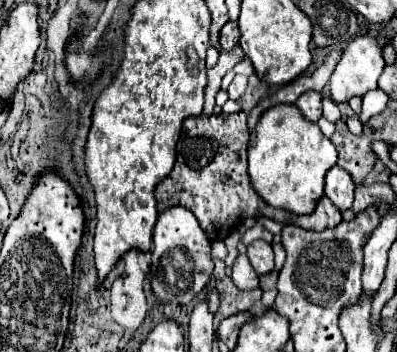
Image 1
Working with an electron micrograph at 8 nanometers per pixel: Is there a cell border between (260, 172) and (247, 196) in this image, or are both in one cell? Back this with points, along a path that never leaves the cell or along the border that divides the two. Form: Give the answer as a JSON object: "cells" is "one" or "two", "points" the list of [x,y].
{"cells":"two","points":[[251,131],[247,149],[247,171],[250,175],[252,186],[274,208],[300,215]]}

